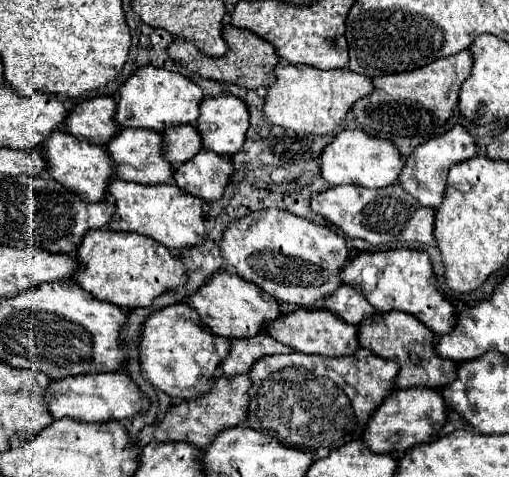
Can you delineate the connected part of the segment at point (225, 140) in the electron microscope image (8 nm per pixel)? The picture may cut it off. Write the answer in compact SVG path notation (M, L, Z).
M233 95L229 97L215 97L215 99L203 99L199 105L199 119L197 119L197 131L203 141L203 149L221 153L221 155L233 155L243 147L245 133L249 127L249 111L245 103Z

